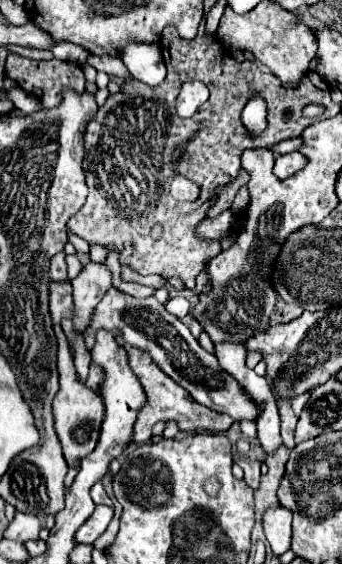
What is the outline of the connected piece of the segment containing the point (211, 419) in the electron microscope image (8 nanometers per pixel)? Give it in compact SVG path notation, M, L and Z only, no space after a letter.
M116 338L120 346L124 346L128 350L128 356L130 356L130 368L138 374L144 390L146 390L146 396L148 396L148 402L146 406L142 408L142 414L138 414L138 422L134 426L134 442L136 444L144 444L152 438L152 426L156 422L170 422L174 420L180 428L180 432L196 432L196 430L206 430L206 432L226 432L234 418L226 416L226 414L218 414L214 410L208 410L204 404L198 404L190 394L188 390L184 390L182 386L178 386L170 376L162 374L162 370L158 370L158 366L154 364L154 360L150 358L150 354L146 354L144 350L134 350L132 346L126 346L126 342L122 342L122 338Z

